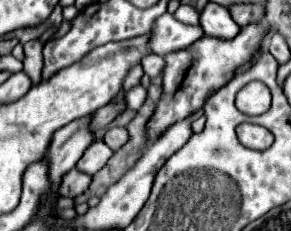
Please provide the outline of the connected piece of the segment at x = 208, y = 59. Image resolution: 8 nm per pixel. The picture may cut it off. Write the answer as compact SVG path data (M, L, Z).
M250 24L246 28L240 30L240 34L234 40L220 40L220 38L200 38L196 44L180 50L180 52L172 52L166 56L166 68L164 68L164 76L162 76L162 98L156 106L156 112L152 116L152 120L148 122L148 136L150 140L154 140L160 132L164 132L170 124L190 116L192 112L196 112L206 96L218 88L222 88L224 84L228 84L230 76L234 74L234 68L246 64L256 48L260 46L262 38L264 38L264 24Z

